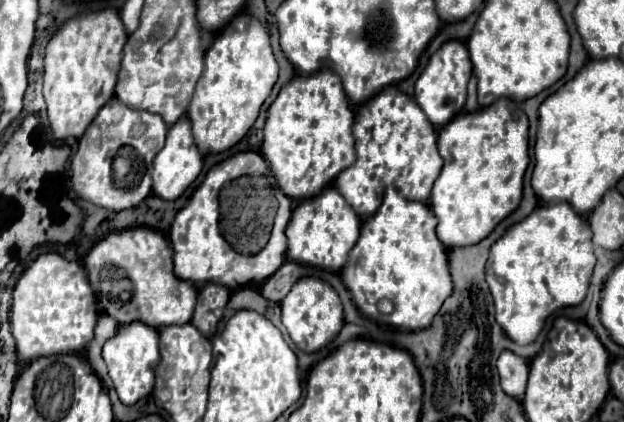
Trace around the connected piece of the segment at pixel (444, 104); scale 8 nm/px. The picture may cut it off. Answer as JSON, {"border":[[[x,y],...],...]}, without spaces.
{"border":[[[460,41],[444,43],[430,57],[426,69],[422,71],[422,75],[416,81],[414,97],[416,97],[416,103],[420,105],[420,109],[426,113],[428,121],[434,127],[446,125],[448,121],[452,121],[452,117],[456,117],[464,109],[464,105],[466,105],[466,85],[468,85],[470,75],[472,75],[472,63],[468,61],[468,49]]]}

